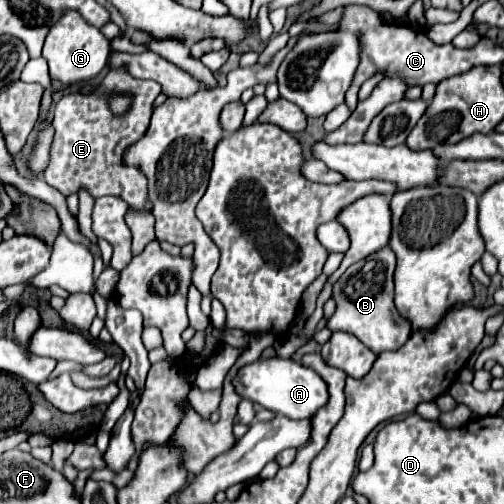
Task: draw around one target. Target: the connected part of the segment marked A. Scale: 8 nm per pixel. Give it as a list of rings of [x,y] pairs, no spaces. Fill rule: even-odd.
[[[260,358],[252,364],[246,364],[238,368],[236,376],[232,378],[234,390],[248,398],[250,402],[274,412],[288,416],[292,420],[300,418],[312,418],[318,408],[322,408],[328,402],[328,388],[326,382],[310,368],[302,366],[300,362],[294,362],[290,358]]]

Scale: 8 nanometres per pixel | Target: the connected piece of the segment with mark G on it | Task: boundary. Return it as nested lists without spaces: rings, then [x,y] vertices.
[[[68,10],[50,28],[42,50],[42,56],[48,60],[50,76],[68,86],[84,84],[94,76],[98,76],[108,64],[108,54],[110,54],[110,40],[96,26],[86,24],[86,20],[80,18],[80,14],[74,10]]]

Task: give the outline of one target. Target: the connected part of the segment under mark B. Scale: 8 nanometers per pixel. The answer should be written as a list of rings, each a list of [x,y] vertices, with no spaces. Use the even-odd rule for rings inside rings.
[[[390,248],[378,250],[370,254],[370,258],[352,264],[332,284],[332,298],[336,300],[336,312],[326,326],[332,332],[354,334],[374,354],[380,354],[384,350],[398,350],[410,338],[410,324],[396,312],[394,306],[394,282],[392,282],[394,266],[396,256]]]

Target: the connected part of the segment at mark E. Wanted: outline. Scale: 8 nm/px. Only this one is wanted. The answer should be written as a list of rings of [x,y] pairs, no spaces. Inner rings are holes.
[[[112,70],[106,74],[100,88],[102,90],[96,94],[68,92],[54,104],[52,124],[56,128],[56,138],[44,180],[64,198],[86,190],[94,200],[102,196],[118,196],[130,204],[132,210],[150,212],[150,200],[146,198],[146,176],[136,166],[124,164],[124,152],[132,146],[132,142],[138,142],[138,138],[146,134],[154,100],[161,93],[161,86],[148,80],[136,80],[124,70]],[[112,90],[130,90],[134,94],[132,108],[124,116],[114,116],[108,108],[106,92]]]

